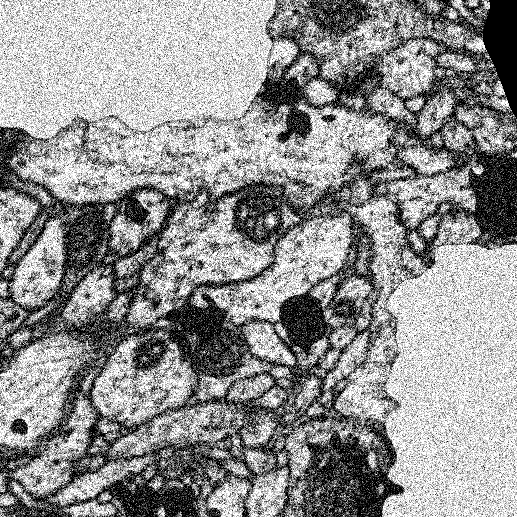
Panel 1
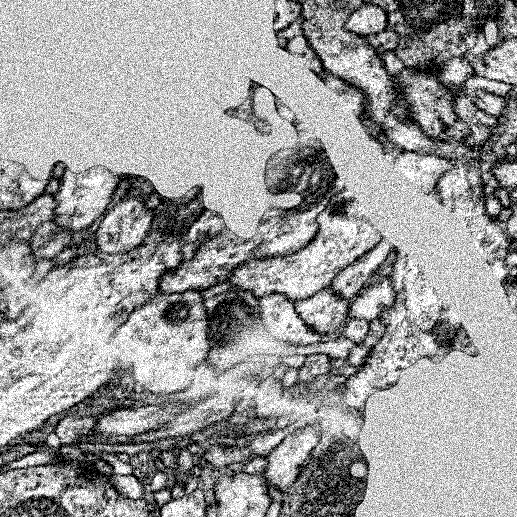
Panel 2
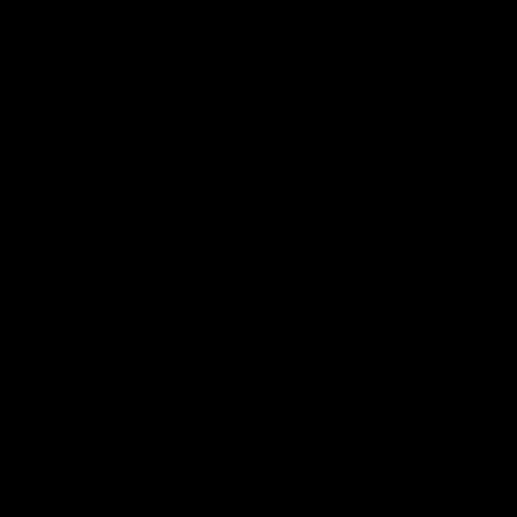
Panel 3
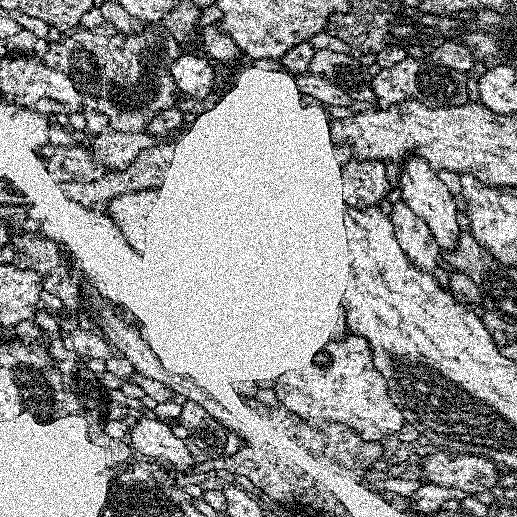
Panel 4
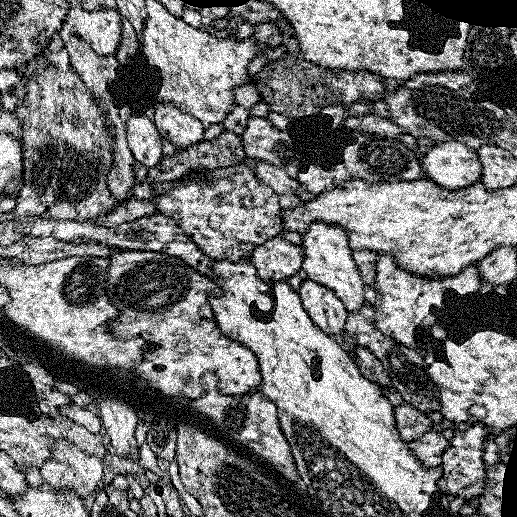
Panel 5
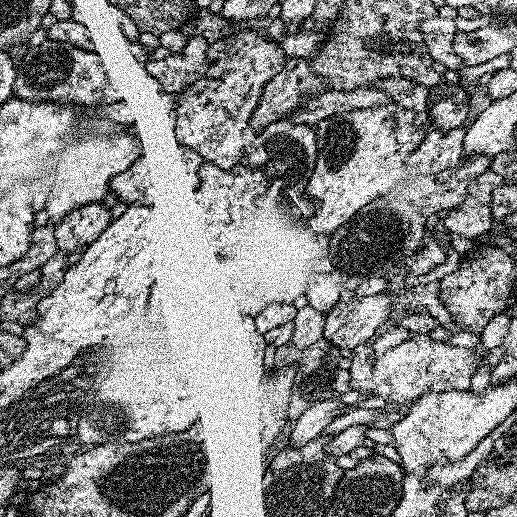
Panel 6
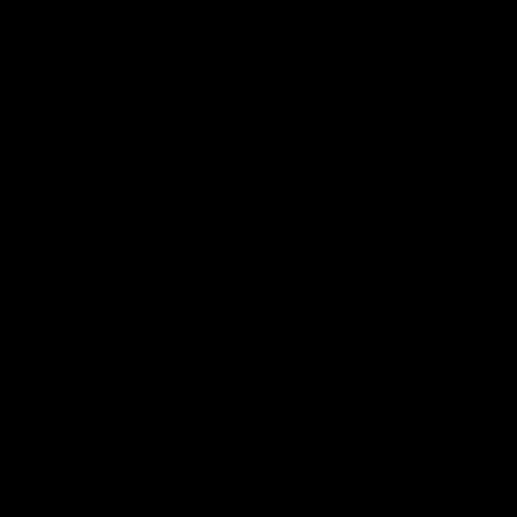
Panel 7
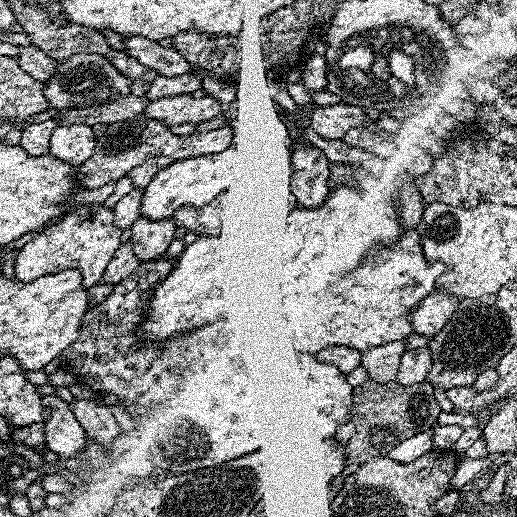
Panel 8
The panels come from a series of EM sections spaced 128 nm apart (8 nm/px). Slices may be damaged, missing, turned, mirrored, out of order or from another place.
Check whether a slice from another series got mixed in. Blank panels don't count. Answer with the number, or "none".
none

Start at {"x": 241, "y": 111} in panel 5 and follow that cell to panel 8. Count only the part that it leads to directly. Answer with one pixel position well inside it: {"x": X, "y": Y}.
{"x": 313, "y": 76}

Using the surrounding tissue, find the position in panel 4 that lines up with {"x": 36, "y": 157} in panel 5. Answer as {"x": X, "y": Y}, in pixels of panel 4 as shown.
{"x": 85, "y": 82}

